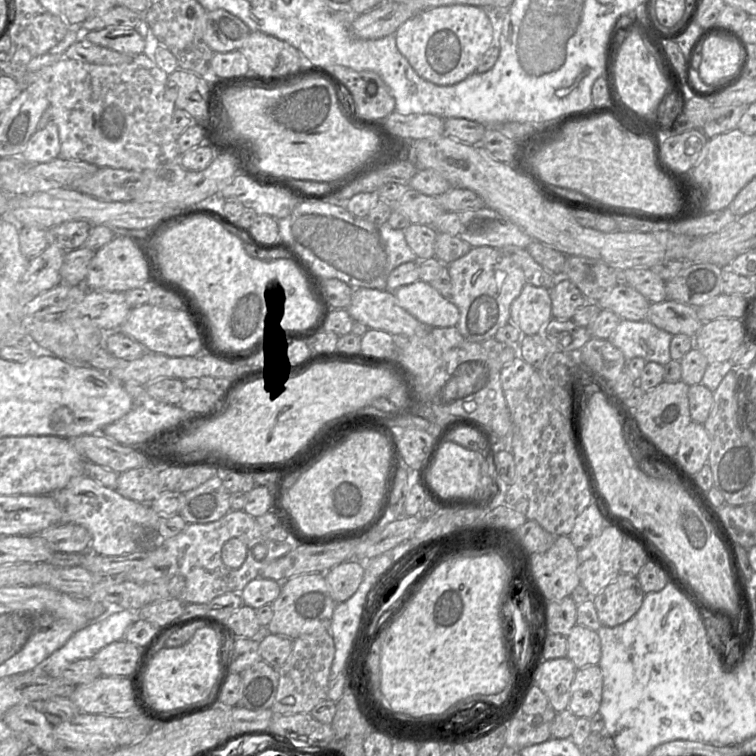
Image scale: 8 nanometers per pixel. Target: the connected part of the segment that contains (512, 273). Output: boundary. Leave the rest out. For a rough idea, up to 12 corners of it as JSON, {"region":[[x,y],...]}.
{"region":[[501,249],[447,266],[457,329],[482,343],[510,322],[526,285]]}

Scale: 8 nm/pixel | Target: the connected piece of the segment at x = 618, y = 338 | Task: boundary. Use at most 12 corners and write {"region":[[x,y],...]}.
{"region":[[621,319],[608,340],[626,360],[665,365],[672,334]]}

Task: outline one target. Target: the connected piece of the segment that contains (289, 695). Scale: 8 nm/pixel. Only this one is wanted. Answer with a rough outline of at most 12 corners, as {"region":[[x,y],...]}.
{"region":[[330,630],[293,639],[278,669],[274,714],[328,699]]}

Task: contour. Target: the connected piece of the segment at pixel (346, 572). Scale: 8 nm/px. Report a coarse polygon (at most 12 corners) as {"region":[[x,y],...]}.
{"region":[[357,559],[327,572],[328,590],[336,603],[349,599],[365,574]]}

